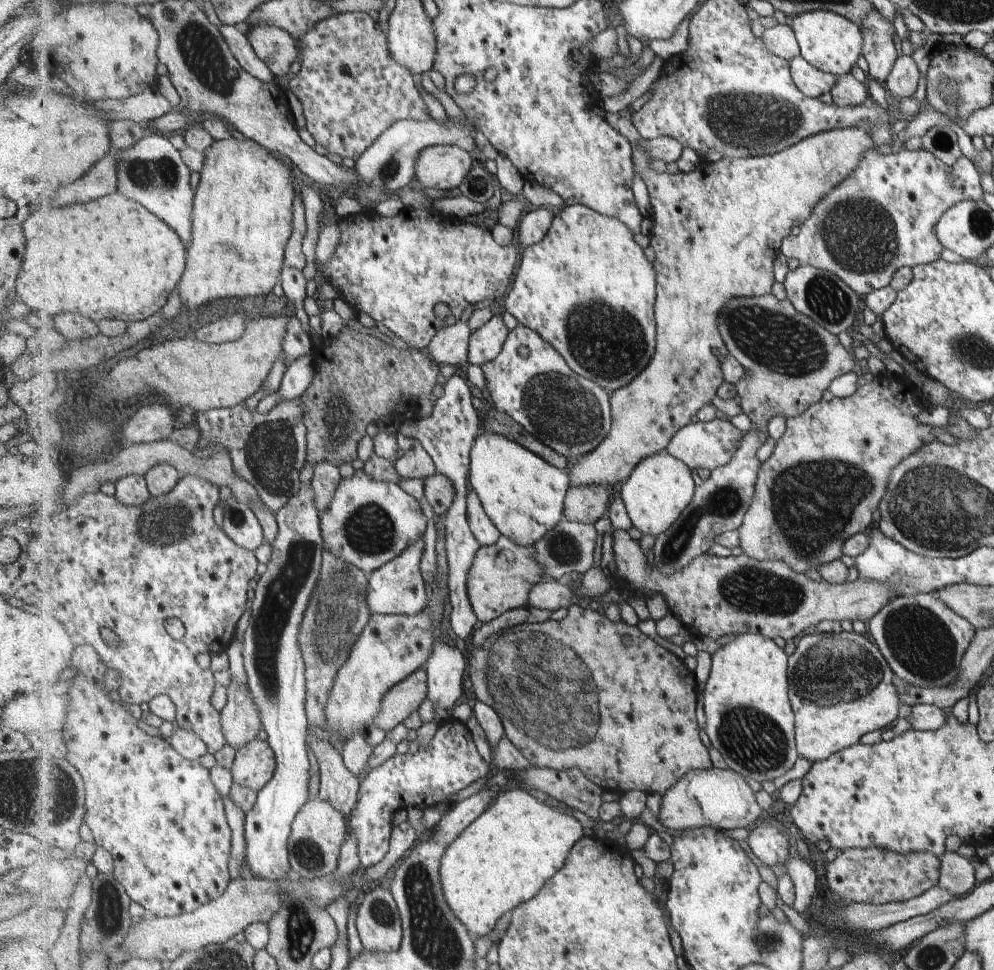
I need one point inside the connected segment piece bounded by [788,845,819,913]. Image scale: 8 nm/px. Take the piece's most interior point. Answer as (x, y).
(803, 874)

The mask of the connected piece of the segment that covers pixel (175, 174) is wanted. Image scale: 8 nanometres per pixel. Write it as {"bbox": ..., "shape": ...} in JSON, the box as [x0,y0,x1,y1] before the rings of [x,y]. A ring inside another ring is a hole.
{"bbox":[117,132,197,247],"shape":[[[149,132],[136,146],[127,150],[117,150],[118,192],[127,198],[138,201],[177,232],[186,245],[191,247],[193,233],[193,206],[197,195],[191,186],[191,170],[182,160],[181,151],[171,141],[159,134]]]}

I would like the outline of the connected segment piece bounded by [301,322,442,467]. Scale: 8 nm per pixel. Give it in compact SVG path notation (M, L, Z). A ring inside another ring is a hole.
M344 322L340 333L333 338L323 340L321 352L317 352L315 379L311 387L303 394L306 414L303 420L309 430L307 463L316 467L322 462L331 462L340 467L344 462L360 460L359 444L367 436L367 428L377 425L383 417L396 416L395 408L402 408L407 399L428 397L438 383L442 383L441 365L437 364L427 350L394 348L392 344L373 338L355 322Z

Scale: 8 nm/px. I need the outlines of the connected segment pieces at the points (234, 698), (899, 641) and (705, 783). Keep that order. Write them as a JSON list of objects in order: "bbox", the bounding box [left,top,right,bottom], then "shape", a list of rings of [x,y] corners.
[{"bbox":[221,676,264,751],"shape":[[[232,676],[226,688],[228,703],[221,711],[223,716],[223,733],[227,736],[227,745],[239,751],[255,742],[259,732],[264,729],[259,706],[255,702],[250,685],[241,688],[239,680]]]},{"bbox":[868,594,974,688],"shape":[[[930,594],[894,597],[868,623],[869,632],[894,677],[920,686],[941,688],[959,678],[962,658],[974,637],[974,628]]]},{"bbox":[658,768,763,832],"shape":[[[730,768],[691,770],[663,796],[658,819],[665,827],[682,832],[695,828],[715,828],[723,832],[751,828],[760,821],[763,809],[745,779]]]}]

